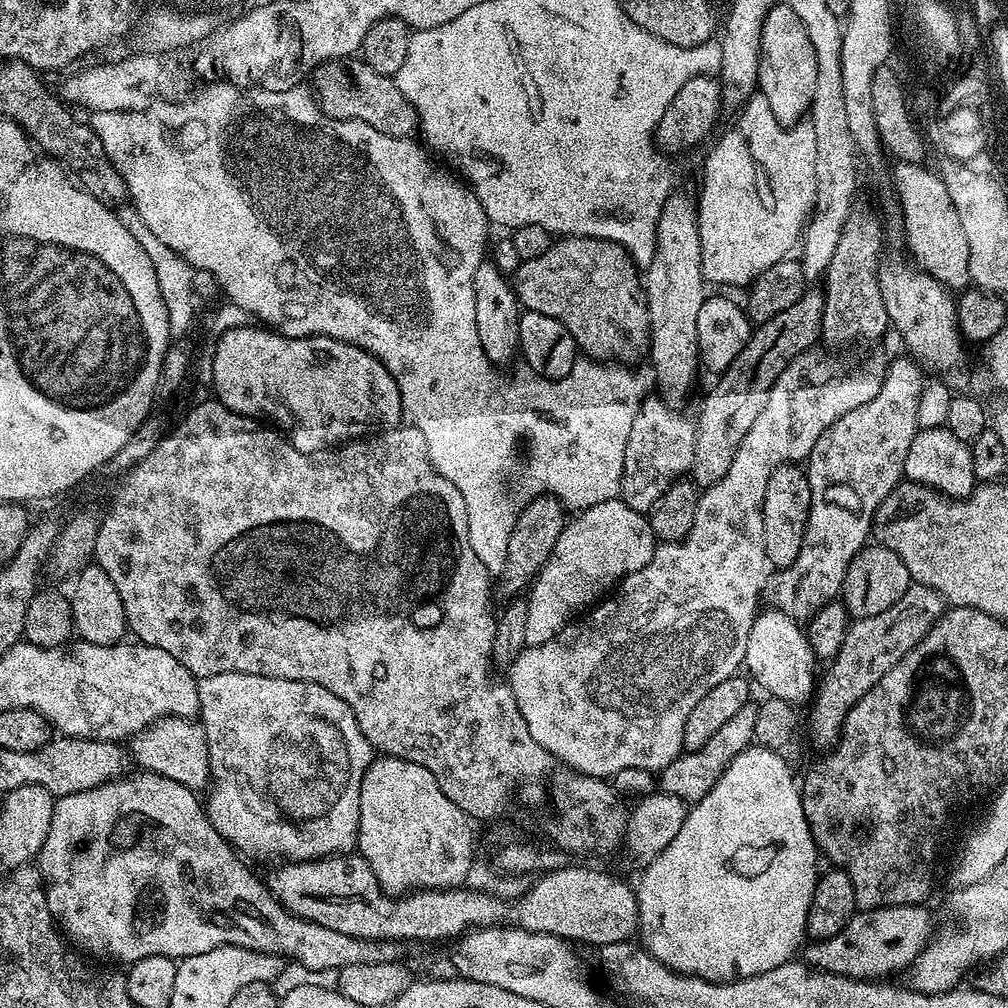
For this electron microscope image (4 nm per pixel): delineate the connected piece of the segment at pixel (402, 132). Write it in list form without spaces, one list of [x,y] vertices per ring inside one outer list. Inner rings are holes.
[[[352,58],[347,61],[328,61],[320,64],[314,69],[316,76],[316,88],[314,96],[321,110],[335,120],[361,120],[375,128],[381,128],[391,136],[403,136],[405,138],[413,135],[418,128],[418,117],[412,109],[412,104],[398,90],[395,79],[386,74],[378,74],[378,70],[370,70],[370,66],[363,58]],[[348,64],[348,70],[341,78],[342,71]],[[345,88],[346,92],[342,92]]]

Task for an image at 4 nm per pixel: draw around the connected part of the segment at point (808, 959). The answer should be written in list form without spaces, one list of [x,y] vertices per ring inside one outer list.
[[[907,904],[857,911],[849,918],[846,927],[834,934],[834,938],[809,943],[802,952],[803,963],[835,976],[869,982],[891,977],[888,976],[891,972],[903,973],[916,961],[918,954],[922,954],[934,935],[932,916],[926,909]]]

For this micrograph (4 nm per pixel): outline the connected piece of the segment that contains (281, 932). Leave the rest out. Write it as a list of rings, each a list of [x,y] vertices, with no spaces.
[[[140,770],[137,773],[137,776],[128,774],[119,780],[111,780],[109,784],[103,784],[94,790],[82,790],[78,794],[59,797],[52,806],[50,834],[46,834],[46,842],[38,857],[44,893],[48,899],[48,909],[53,920],[69,937],[72,935],[86,951],[93,952],[96,956],[105,956],[108,960],[121,960],[124,966],[131,966],[137,960],[147,956],[171,956],[173,958],[197,956],[229,944],[235,948],[249,948],[255,952],[265,952],[271,956],[282,956],[289,961],[298,959],[305,952],[306,955],[302,958],[303,966],[306,968],[318,967],[322,972],[326,971],[327,968],[339,970],[351,964],[382,964],[389,959],[389,945],[387,943],[379,940],[359,940],[350,934],[338,934],[334,930],[326,930],[326,926],[318,926],[314,922],[302,919],[301,916],[287,912],[284,905],[269,892],[267,883],[261,877],[259,880],[239,860],[241,857],[238,855],[237,849],[222,839],[218,830],[214,830],[214,826],[208,820],[208,814],[201,797],[199,800],[196,797],[199,795],[193,789],[153,772]]]

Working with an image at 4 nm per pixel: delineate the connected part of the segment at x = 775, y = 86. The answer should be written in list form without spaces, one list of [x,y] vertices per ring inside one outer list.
[[[777,2],[770,14],[766,14],[766,22],[762,26],[758,78],[758,92],[770,102],[774,117],[780,124],[796,125],[809,115],[814,85],[818,82],[818,58],[814,58],[814,46],[810,43],[806,26],[802,26],[802,18],[798,18],[798,14],[794,14],[785,2]]]

